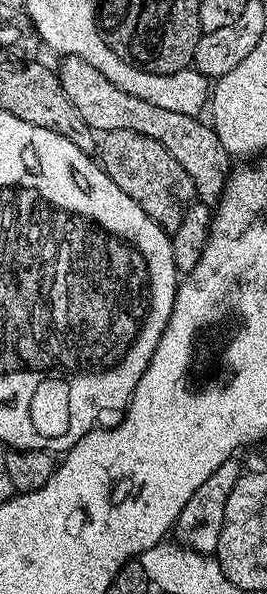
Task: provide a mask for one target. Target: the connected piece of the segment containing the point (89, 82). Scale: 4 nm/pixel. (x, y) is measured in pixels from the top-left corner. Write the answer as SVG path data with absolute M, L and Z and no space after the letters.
M68 55L60 63L63 64L57 67L57 74L59 84L65 89L65 97L73 101L77 113L85 117L92 131L106 133L125 129L141 133L145 137L153 137L153 141L165 145L165 149L169 149L169 153L181 165L181 169L189 173L198 202L208 205L218 204L233 170L233 159L227 154L225 145L221 145L210 122L196 116L175 113L170 109L161 109L157 101L143 101L141 96L133 97L125 93L123 88L113 85L113 81L105 77L102 71L93 69L89 61L76 55Z

